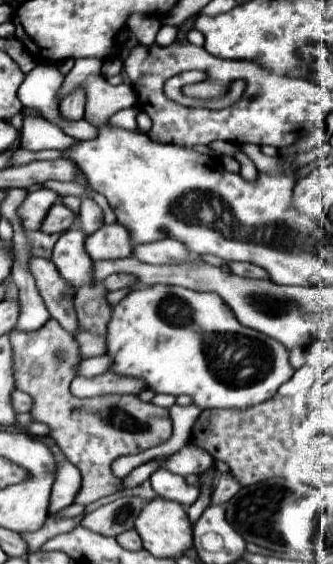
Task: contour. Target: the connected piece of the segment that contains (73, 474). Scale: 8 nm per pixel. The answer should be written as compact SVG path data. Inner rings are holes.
M43 436L43 442L47 442L47 446L51 446L51 454L55 454L55 482L49 500L49 514L57 514L65 506L73 504L77 490L81 488L81 472L63 456L53 438Z

